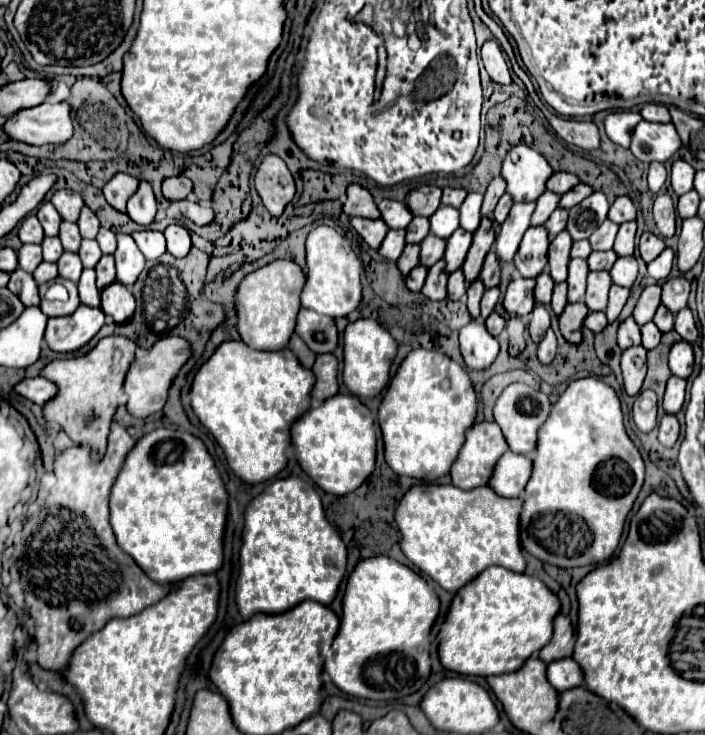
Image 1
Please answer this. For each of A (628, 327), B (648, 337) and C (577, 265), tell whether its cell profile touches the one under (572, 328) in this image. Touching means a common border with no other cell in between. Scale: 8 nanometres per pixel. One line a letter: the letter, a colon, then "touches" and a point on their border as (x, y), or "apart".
A: apart
B: apart
C: touches (575, 302)

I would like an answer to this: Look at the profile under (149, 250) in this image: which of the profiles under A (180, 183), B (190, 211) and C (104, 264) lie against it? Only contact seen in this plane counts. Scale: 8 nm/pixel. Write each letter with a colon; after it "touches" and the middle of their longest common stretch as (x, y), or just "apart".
A: apart
B: apart
C: apart

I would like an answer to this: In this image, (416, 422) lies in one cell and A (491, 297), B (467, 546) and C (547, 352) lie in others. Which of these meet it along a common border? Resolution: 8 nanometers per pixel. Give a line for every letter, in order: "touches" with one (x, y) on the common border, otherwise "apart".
A: apart
B: touches (426, 482)
C: apart

